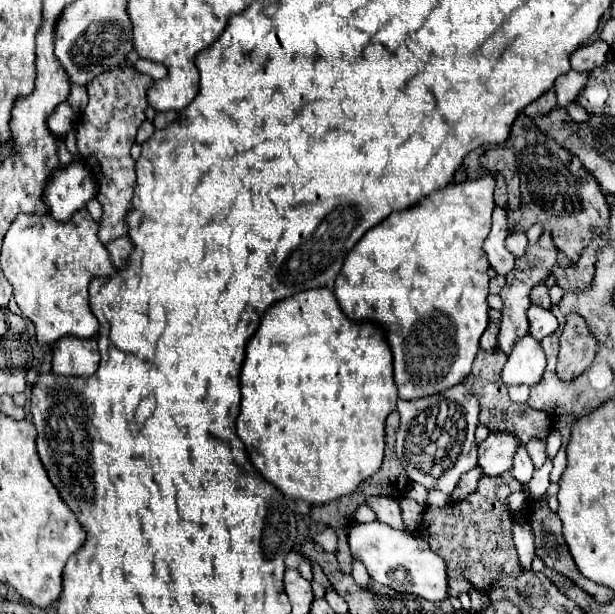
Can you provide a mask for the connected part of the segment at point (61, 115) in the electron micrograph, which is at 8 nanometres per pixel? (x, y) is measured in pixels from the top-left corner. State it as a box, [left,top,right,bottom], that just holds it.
[48,102,76,136]

